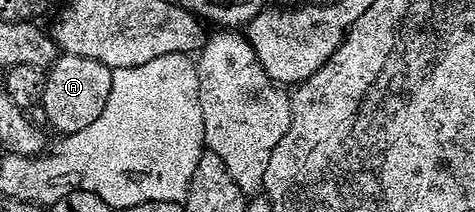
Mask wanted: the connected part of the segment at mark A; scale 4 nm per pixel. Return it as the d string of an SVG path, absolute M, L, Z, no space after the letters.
M62 53L48 67L39 110L45 113L46 120L58 130L58 135L79 132L87 128L87 124L99 120L99 112L103 112L109 99L112 75L113 71L109 66L99 64L99 60L87 60L87 56Z

